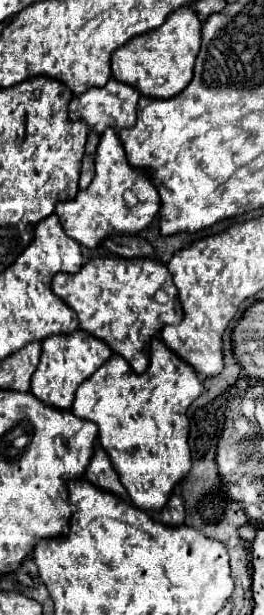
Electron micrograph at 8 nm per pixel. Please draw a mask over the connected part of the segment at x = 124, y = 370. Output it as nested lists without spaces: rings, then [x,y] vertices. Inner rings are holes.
[[[153,339],[153,341],[151,341],[151,359],[149,359],[149,367],[147,367],[145,373],[141,373],[141,375],[133,373],[131,367],[127,365],[127,361],[125,361],[123,357],[113,355],[103,367],[99,367],[87,381],[83,381],[83,383],[79,385],[79,389],[77,389],[77,393],[75,393],[75,403],[73,403],[71,411],[73,411],[73,415],[79,415],[79,417],[83,417],[83,419],[87,419],[87,421],[93,421],[93,423],[99,427],[99,445],[107,451],[107,455],[109,455],[109,459],[111,459],[111,463],[113,463],[115,471],[119,473],[119,479],[121,479],[123,487],[127,489],[133,505],[139,507],[141,511],[159,511],[159,507],[163,507],[163,503],[167,503],[167,495],[173,493],[173,487],[189,473],[189,469],[191,469],[191,453],[189,453],[189,445],[187,445],[187,435],[189,435],[187,407],[189,407],[201,393],[203,393],[203,383],[199,381],[197,373],[191,371],[191,367],[189,367],[187,363],[183,363],[177,355],[171,355],[171,351],[169,351],[159,339]]]

